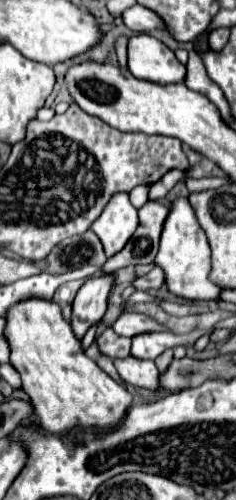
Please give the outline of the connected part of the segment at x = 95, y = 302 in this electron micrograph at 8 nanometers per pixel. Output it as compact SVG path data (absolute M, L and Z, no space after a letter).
M95 275L85 281L85 285L79 289L73 311L71 311L71 329L75 337L81 341L89 327L97 325L107 309L107 295L113 285L111 275Z

